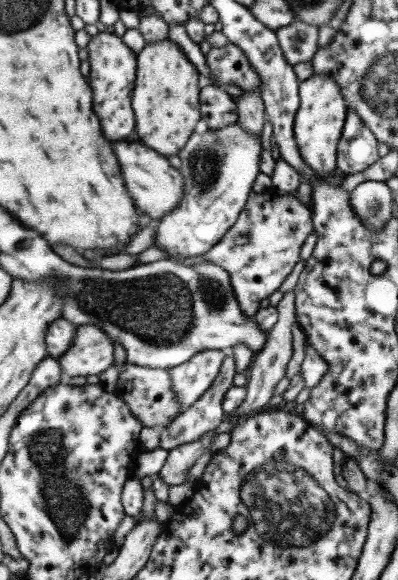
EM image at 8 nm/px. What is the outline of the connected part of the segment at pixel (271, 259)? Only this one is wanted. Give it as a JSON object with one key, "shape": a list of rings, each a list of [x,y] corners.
{"shape":[[[268,188],[262,193],[254,193],[250,197],[250,205],[246,205],[246,213],[238,217],[238,222],[233,226],[229,234],[204,257],[190,257],[190,259],[177,259],[176,261],[186,266],[202,264],[203,262],[214,262],[225,267],[233,275],[234,291],[242,312],[245,317],[253,317],[258,311],[258,303],[266,299],[270,293],[274,293],[282,281],[288,277],[292,267],[298,263],[298,249],[310,233],[313,231],[312,213],[309,204],[302,204],[300,199],[291,194],[278,194],[276,189]]]}

